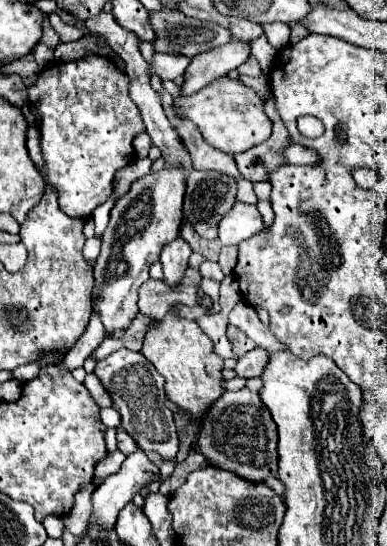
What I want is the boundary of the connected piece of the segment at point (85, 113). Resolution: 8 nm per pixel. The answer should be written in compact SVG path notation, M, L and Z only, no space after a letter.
M87 55L87 57L81 57L77 61L61 61L59 63L53 63L51 67L43 69L39 73L39 79L33 87L29 87L29 101L31 105L41 113L41 125L39 125L39 131L41 131L41 151L43 151L43 159L45 159L45 169L43 173L47 175L47 183L53 185L57 191L59 191L59 205L61 209L71 215L71 217L81 217L81 219L87 219L91 217L91 213L95 211L95 207L99 207L101 203L107 201L107 197L111 195L113 191L113 175L117 169L123 169L125 165L129 165L133 161L133 155L135 155L135 149L133 149L133 139L135 135L139 133L145 133L145 125L143 125L143 119L141 119L141 113L137 109L137 105L131 101L129 97L129 77L125 73L121 73L111 59L107 57L101 57L101 55Z

